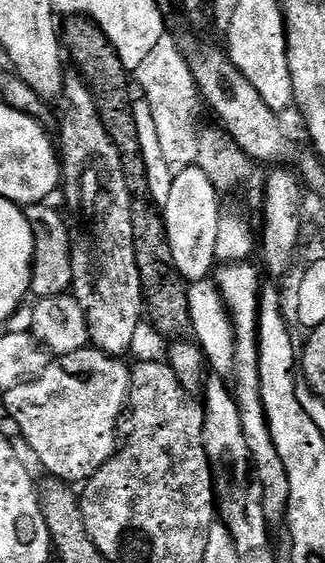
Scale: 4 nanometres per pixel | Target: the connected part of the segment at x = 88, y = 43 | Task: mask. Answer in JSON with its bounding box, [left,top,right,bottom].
[62,20,149,199]

